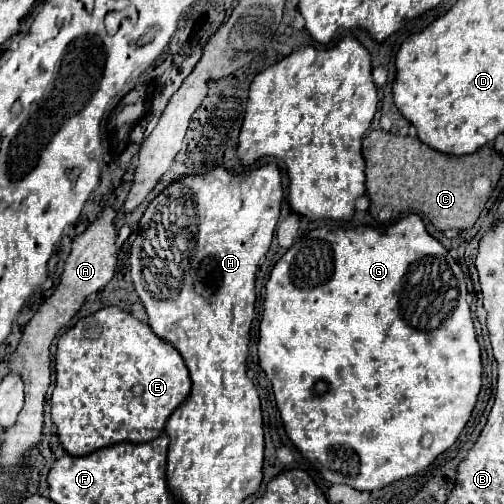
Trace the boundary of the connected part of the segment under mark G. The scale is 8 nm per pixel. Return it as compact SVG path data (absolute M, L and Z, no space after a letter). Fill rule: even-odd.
M409 214L393 226L359 226L351 230L317 228L307 232L283 254L283 258L271 272L259 335L259 366L273 384L277 410L281 414L289 440L307 460L321 464L321 476L327 482L347 484L363 492L373 492L389 486L395 480L417 474L419 470L427 468L441 452L453 446L467 420L471 418L477 394L481 390L481 350L467 304L465 276L459 264L451 256L447 256L443 244L439 244L425 230L425 224L417 214ZM423 436L431 436L431 442L421 442Z

